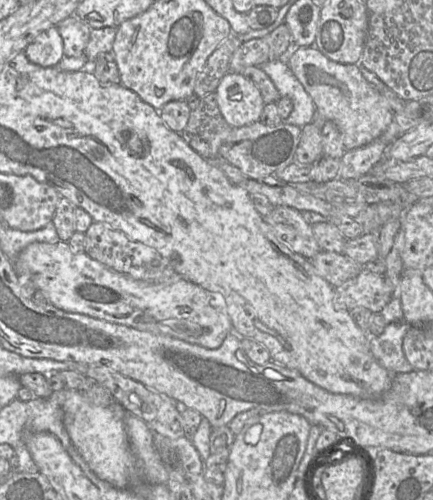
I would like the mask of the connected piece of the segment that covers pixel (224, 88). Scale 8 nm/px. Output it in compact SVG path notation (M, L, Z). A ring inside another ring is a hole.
M238 72L227 73L215 90L225 121L239 128L260 119L265 103L257 86Z

